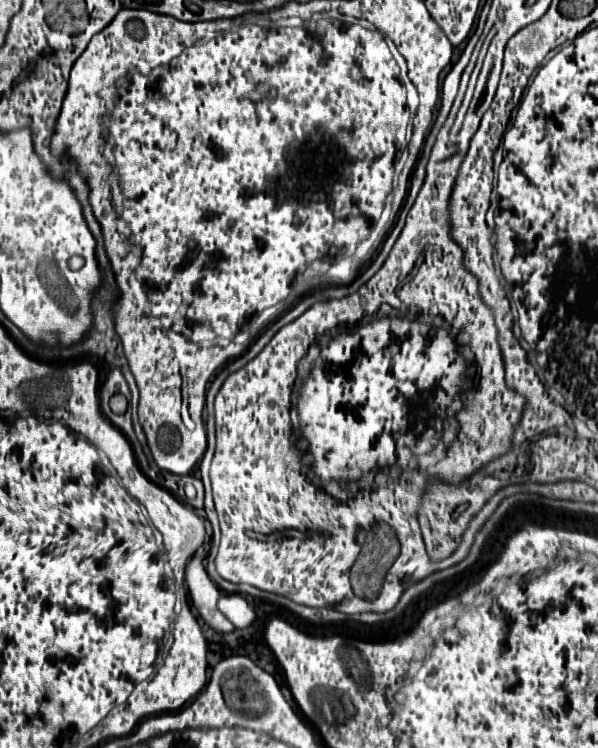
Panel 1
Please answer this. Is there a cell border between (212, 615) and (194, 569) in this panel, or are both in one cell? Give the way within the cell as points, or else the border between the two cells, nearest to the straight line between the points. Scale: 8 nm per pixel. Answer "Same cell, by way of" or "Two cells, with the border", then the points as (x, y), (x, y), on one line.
Same cell, by way of (204, 592)

